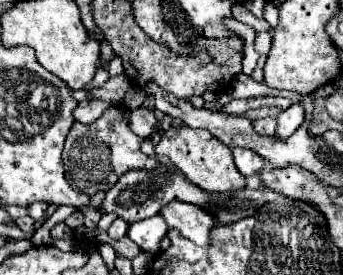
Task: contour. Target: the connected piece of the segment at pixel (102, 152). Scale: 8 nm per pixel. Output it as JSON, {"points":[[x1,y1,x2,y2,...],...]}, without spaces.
{"points":[[111,106,111,108,107,108,107,110,101,114,101,118,99,118,99,120,95,120,93,124,73,124,73,128,71,128,71,130,69,130,69,134,67,134,65,148,63,148,63,166,65,166,67,182,71,182,71,188,73,188,73,190,79,190,79,192,83,192,83,194,93,196,93,194,97,194,97,192,101,192,101,190,105,190,105,192,107,192,107,190,109,190,109,188,111,188,111,186,117,182,117,178,119,178,119,176,123,176,123,174,125,174,125,172,129,172,129,170,137,170,137,168,142,168,149,171,149,169,159,170,160,167,162,167,162,170,164,170,163,166,161,166,159,162,157,164,155,157,145,156,145,154,141,152,141,142,143,142,143,140,141,140,141,138,139,138,139,136,137,136,137,134,135,134,131,128,129,128,129,108]]}

